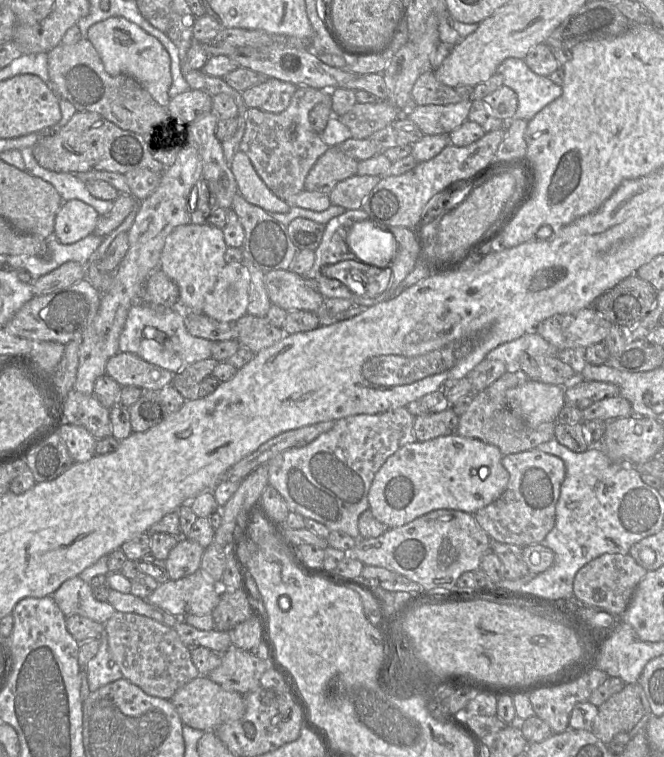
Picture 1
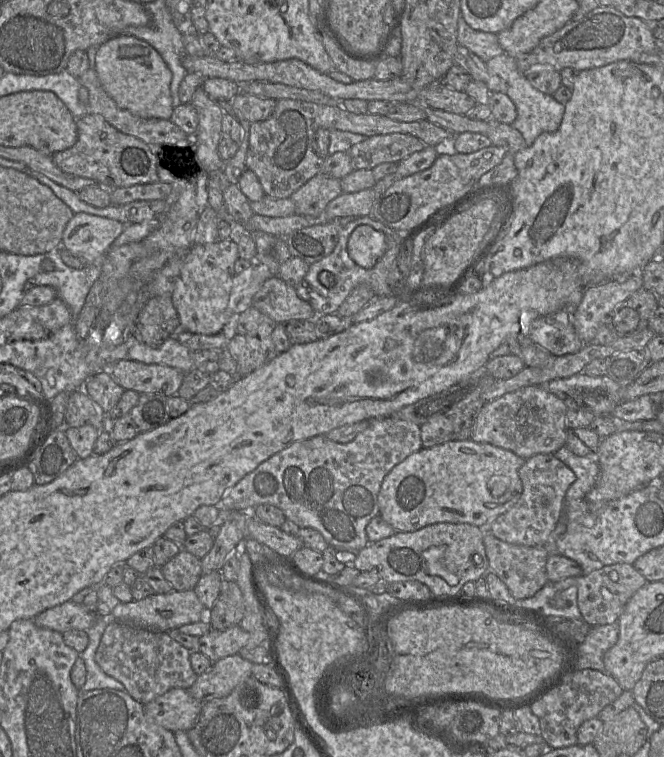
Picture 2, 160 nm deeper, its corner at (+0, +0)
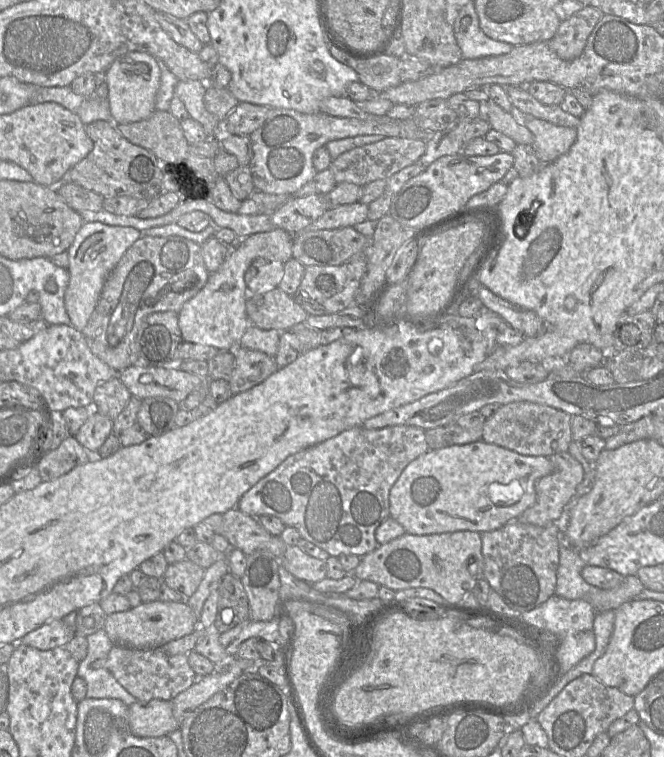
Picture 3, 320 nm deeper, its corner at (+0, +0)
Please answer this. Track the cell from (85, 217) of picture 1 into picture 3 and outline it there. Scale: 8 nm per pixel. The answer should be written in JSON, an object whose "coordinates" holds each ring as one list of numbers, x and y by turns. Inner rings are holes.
{"coordinates":[[84,222,68,248,69,282,64,293,64,306,71,325,80,332,85,328,99,300,103,285,126,250,141,232,133,227,110,226,100,222]]}

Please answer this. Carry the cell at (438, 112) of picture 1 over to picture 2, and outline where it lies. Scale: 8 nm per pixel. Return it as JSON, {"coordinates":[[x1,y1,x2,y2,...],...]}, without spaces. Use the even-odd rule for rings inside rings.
{"coordinates":[[279,99,268,119,251,123,246,167,258,177,265,195,274,198,289,198,309,179,321,173,325,159,313,149,315,132,319,128,336,129,361,134,366,137,402,133,415,136,426,146,443,148,450,144,454,134,429,120,399,122,385,115,354,114,341,105,329,106,295,99]]}

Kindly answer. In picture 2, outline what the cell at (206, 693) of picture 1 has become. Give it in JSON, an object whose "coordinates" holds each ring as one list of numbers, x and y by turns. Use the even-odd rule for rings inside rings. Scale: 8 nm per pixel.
{"coordinates":[[173,688,144,704,145,715,157,725,171,731,188,731,195,724,203,703,193,698,188,689]]}

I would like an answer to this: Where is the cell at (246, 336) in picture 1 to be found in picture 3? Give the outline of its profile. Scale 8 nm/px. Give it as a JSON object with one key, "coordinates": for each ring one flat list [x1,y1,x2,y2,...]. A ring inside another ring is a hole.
{"coordinates":[[238,346,234,354,235,368,229,381,233,395,260,384,279,369,275,357,264,352]]}

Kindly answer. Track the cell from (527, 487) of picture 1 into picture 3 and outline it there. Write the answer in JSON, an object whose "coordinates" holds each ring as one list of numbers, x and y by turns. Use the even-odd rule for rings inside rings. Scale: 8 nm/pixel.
{"coordinates":[[568,451,553,454,549,459,553,464,554,471,536,482,536,502,518,517,519,522,545,526,548,523,557,521,563,512,564,506,575,495,577,486,584,480,582,464]]}

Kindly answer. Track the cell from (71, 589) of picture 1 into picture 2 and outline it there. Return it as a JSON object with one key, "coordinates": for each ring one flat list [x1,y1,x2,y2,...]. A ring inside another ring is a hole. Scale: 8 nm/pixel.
{"coordinates":[[72,600,66,601,58,606,49,608,33,618,34,623,41,628,48,628,60,633,68,630,84,630,95,625,99,616,77,604]]}

